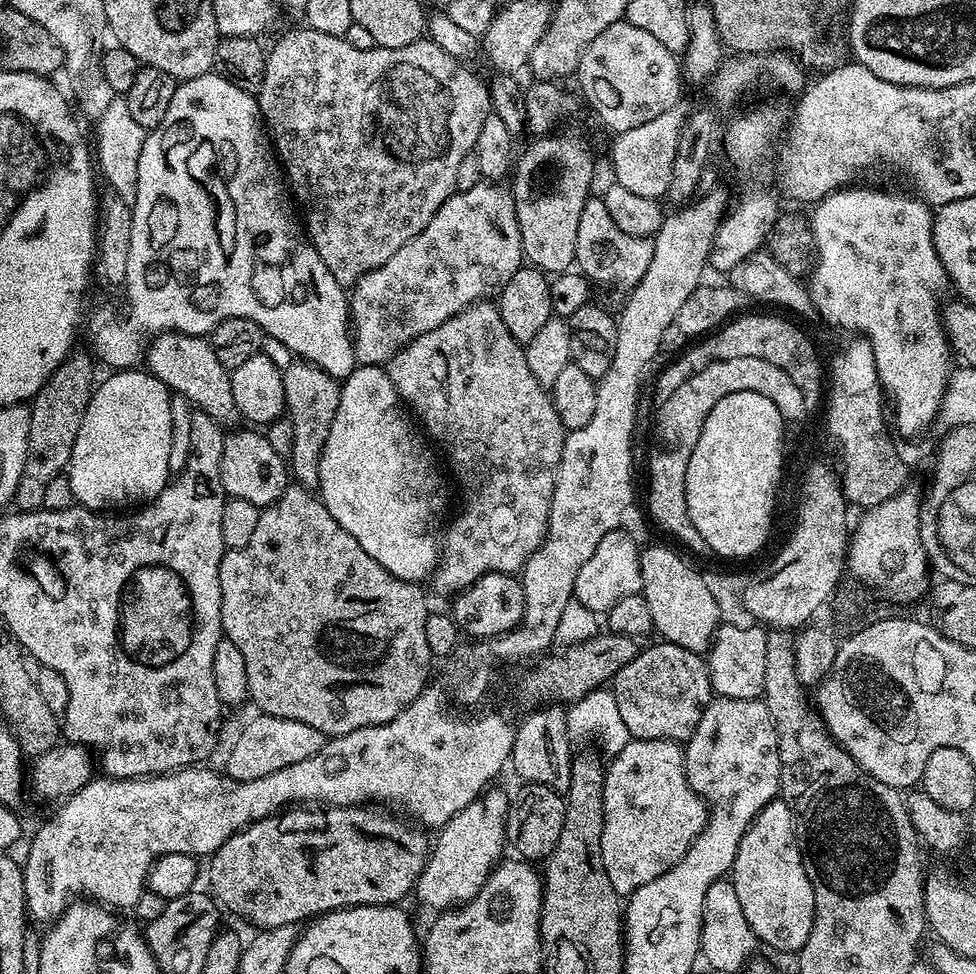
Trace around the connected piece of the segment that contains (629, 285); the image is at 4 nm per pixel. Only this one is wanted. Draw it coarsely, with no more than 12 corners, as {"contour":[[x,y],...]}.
{"contour":[[603,198],[578,221],[575,267],[631,290],[654,258],[653,237],[618,230]]}

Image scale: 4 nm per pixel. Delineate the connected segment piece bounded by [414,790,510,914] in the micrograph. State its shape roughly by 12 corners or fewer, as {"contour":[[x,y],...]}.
{"contour":[[485,791],[439,829],[414,896],[472,898],[505,855],[510,796]]}

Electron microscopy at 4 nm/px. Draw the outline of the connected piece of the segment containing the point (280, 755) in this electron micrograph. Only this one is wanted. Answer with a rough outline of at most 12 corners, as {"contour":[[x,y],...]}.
{"contour":[[263,714],[241,730],[222,765],[250,782],[322,750],[314,726]]}

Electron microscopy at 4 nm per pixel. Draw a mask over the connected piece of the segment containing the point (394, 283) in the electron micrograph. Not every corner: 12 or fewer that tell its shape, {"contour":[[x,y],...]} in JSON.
{"contour":[[511,191],[453,192],[351,285],[360,364],[499,293],[524,263]]}

